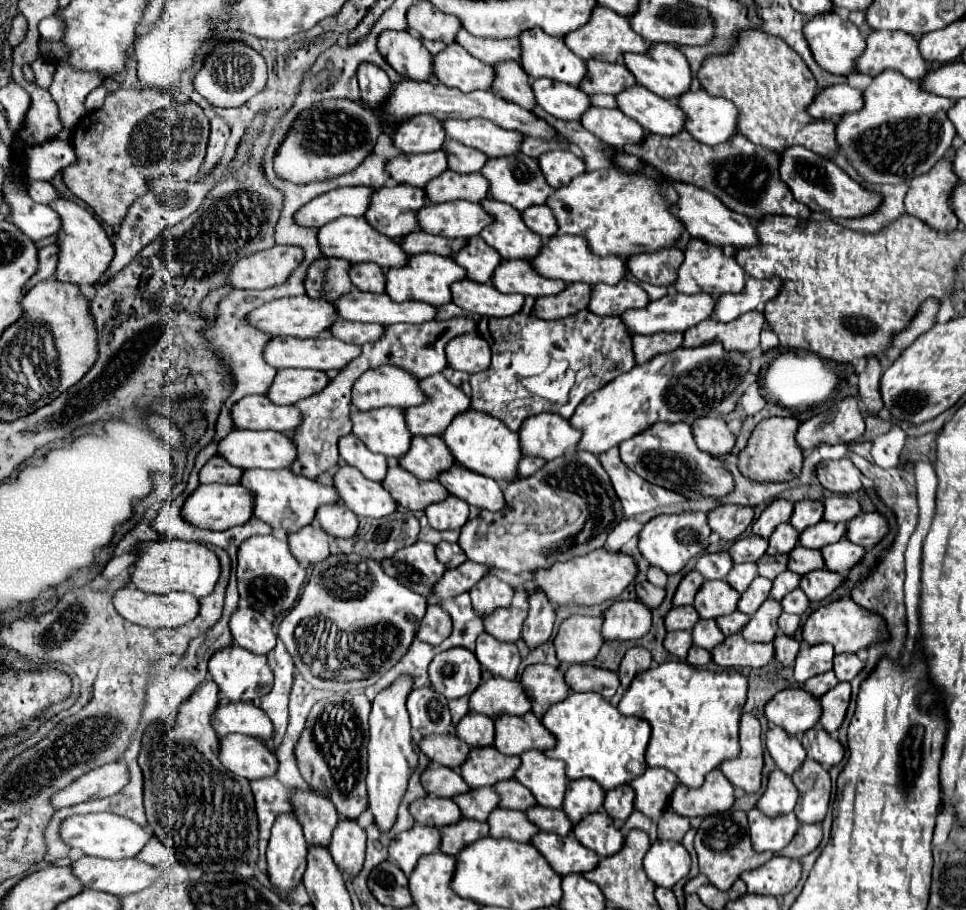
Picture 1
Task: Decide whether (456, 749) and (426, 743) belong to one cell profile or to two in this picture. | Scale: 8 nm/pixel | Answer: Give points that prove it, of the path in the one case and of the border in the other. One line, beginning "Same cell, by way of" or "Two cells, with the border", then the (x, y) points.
Same cell, by way of (441, 745)

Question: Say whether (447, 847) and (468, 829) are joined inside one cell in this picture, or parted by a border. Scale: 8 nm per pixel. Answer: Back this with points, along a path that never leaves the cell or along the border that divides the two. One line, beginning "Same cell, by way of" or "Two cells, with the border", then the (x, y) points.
Same cell, by way of (458, 831)

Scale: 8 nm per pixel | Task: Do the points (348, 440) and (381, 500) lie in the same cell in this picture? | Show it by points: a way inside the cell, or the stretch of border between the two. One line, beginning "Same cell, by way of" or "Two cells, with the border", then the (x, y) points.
Two cells, with the border (342, 462), (359, 469), (367, 479), (382, 482)

